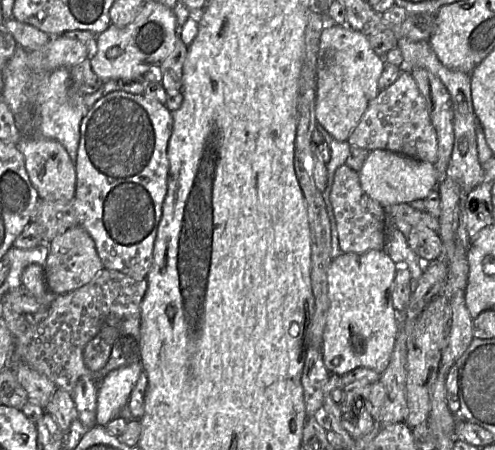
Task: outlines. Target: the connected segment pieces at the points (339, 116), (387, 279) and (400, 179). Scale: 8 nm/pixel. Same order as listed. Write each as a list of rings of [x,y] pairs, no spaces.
[[[332,25],[322,29],[316,63],[315,116],[333,138],[348,141],[368,105],[380,91],[378,80],[384,66],[384,57],[375,54],[368,35],[347,25]]]
[[[371,250],[363,254],[342,252],[328,269],[328,297],[330,301],[322,337],[322,358],[330,374],[343,375],[358,367],[381,374],[389,362],[398,333],[398,312],[392,301],[392,285],[396,263],[385,250]]]
[[[384,149],[369,152],[359,171],[359,178],[364,192],[383,208],[400,203],[409,204],[418,199],[425,200],[438,187],[434,164]]]

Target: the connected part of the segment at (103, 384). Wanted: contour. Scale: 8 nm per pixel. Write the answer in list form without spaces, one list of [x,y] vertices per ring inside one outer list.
[[[140,362],[133,363],[112,370],[98,383],[97,425],[105,427],[110,420],[120,416],[142,371]]]

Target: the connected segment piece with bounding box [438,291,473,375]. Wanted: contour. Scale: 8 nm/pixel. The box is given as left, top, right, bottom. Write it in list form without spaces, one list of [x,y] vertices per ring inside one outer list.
[[[457,291],[450,299],[450,328],[445,339],[445,347],[439,365],[438,374],[448,375],[451,367],[467,349],[473,339],[473,319],[466,303],[465,291]]]

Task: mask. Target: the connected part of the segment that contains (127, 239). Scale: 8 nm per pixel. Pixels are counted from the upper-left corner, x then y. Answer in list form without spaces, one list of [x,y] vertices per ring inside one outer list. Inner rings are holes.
[[[123,90],[103,95],[88,109],[80,125],[80,140],[74,162],[76,187],[73,197],[78,226],[87,230],[93,238],[105,269],[119,271],[135,280],[146,280],[152,266],[154,243],[167,193],[167,149],[172,126],[172,113],[164,104]]]

